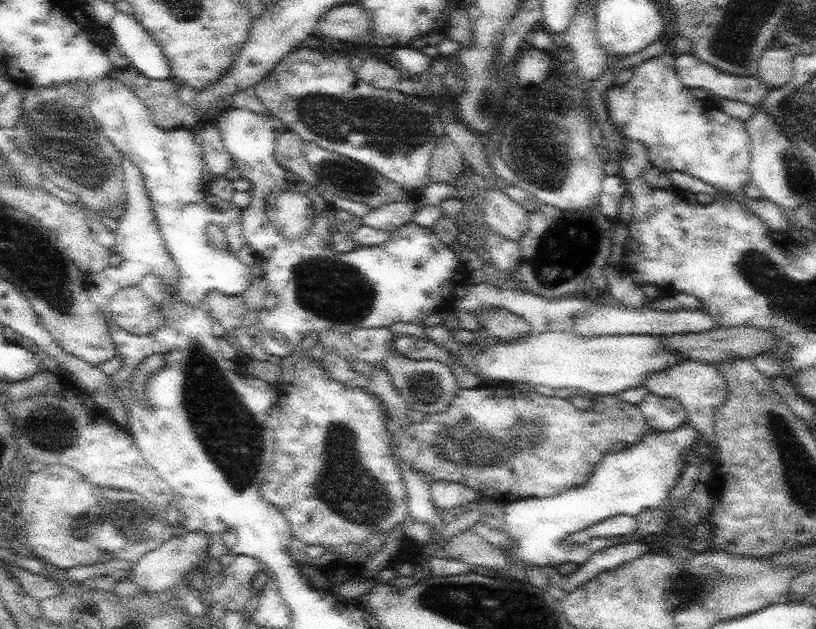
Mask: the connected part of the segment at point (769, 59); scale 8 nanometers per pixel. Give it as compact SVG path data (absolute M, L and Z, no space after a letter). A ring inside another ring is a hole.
M771 49L764 52L760 58L758 74L766 87L770 90L782 87L792 81L794 77L794 57L786 49Z

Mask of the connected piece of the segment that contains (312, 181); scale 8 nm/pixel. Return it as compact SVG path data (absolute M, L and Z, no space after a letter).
M287 130L277 138L276 161L282 168L302 177L309 185L321 187L319 176L304 155L304 141L298 133Z

